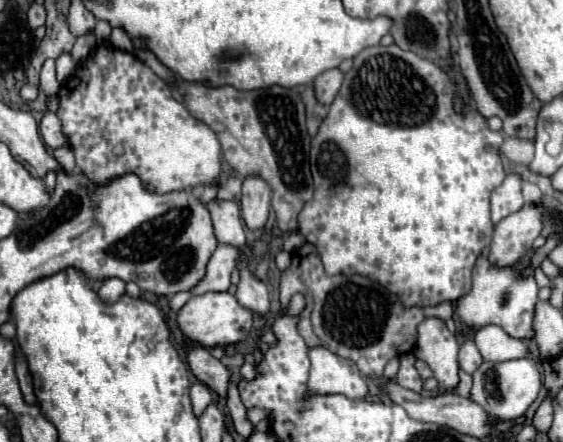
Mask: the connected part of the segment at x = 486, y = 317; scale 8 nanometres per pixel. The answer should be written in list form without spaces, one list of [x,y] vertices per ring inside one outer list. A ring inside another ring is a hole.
[[[479,257],[473,269],[473,285],[471,291],[457,299],[457,315],[459,319],[471,327],[479,329],[483,325],[499,325],[513,339],[533,339],[533,313],[537,305],[537,283],[533,277],[521,279],[515,269],[495,269],[489,265],[485,257]],[[507,293],[507,295],[505,295]],[[501,301],[507,301],[501,305]]]

